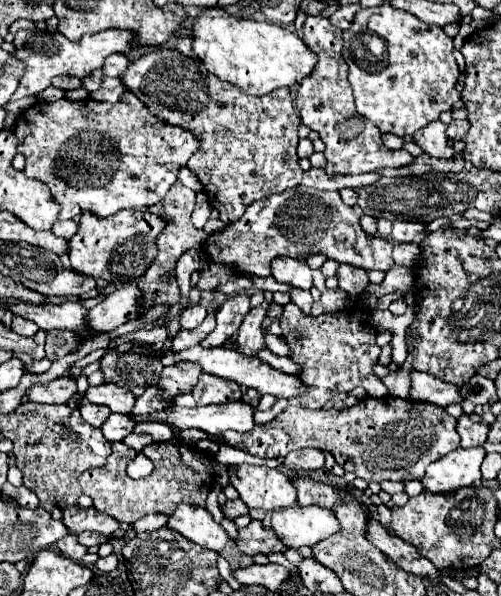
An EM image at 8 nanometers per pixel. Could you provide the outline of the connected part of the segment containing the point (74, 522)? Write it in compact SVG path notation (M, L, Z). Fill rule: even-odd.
M68 506L66 510L62 510L62 522L72 534L92 530L106 538L112 538L112 532L118 530L120 526L112 516L104 512L98 512L96 508L80 508L80 506Z

